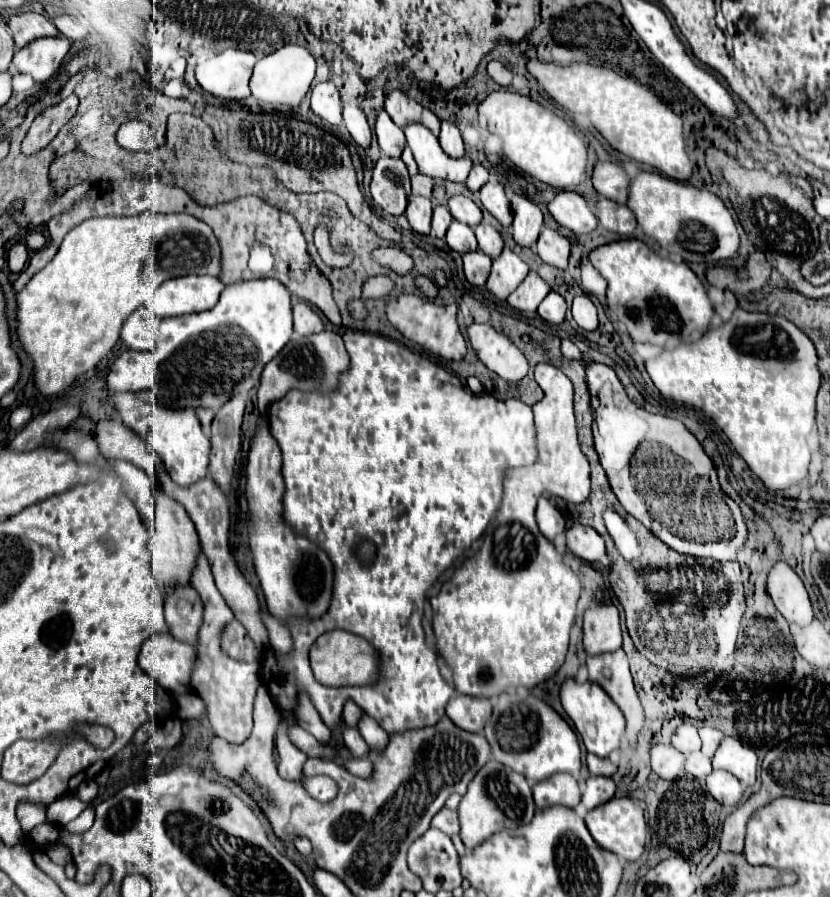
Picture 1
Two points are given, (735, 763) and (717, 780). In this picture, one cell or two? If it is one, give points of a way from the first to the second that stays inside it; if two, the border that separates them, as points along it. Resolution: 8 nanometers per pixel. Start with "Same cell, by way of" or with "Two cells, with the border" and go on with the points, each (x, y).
Two cells, with the border (714, 770), (724, 770), (732, 773), (732, 775), (735, 775), (738, 778), (738, 781), (740, 781), (740, 783), (743, 785), (743, 788), (747, 790)

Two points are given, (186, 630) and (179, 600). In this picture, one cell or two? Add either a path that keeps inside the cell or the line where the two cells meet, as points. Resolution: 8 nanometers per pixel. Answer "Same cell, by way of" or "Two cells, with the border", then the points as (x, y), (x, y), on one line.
Same cell, by way of (184, 615)

